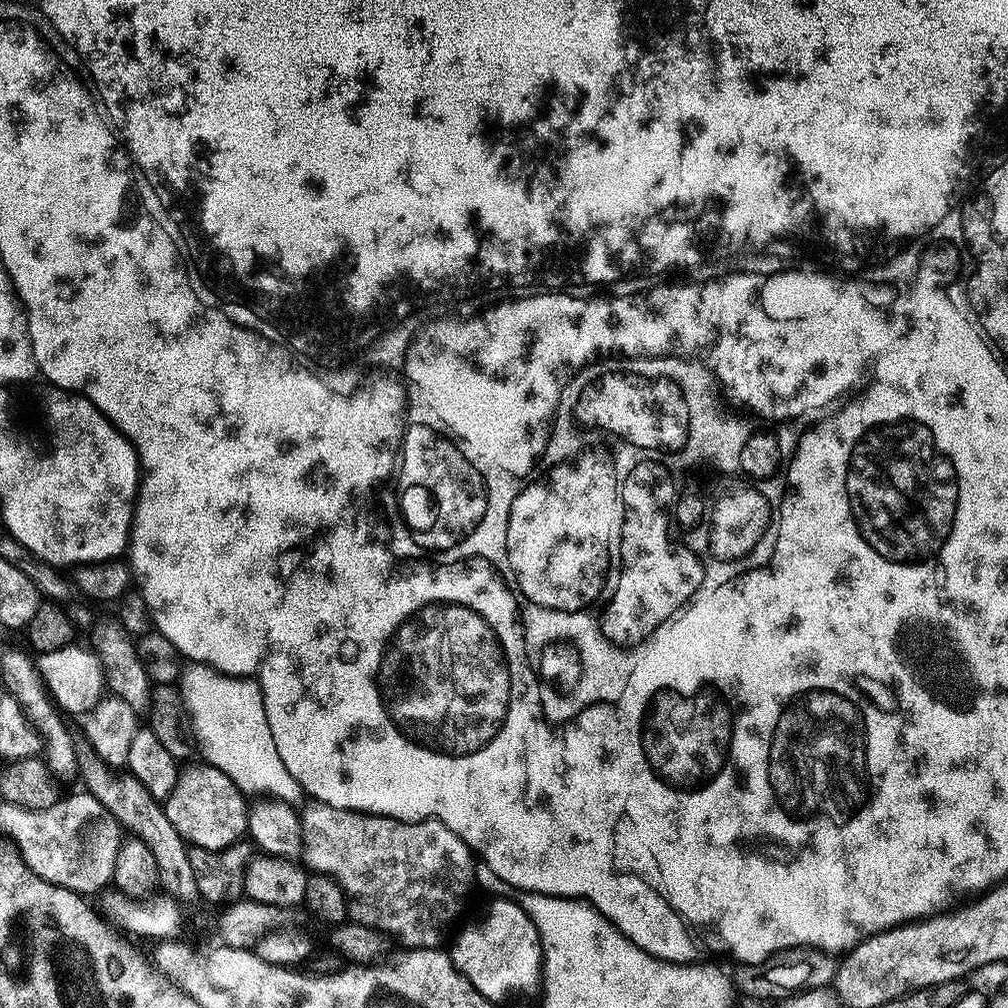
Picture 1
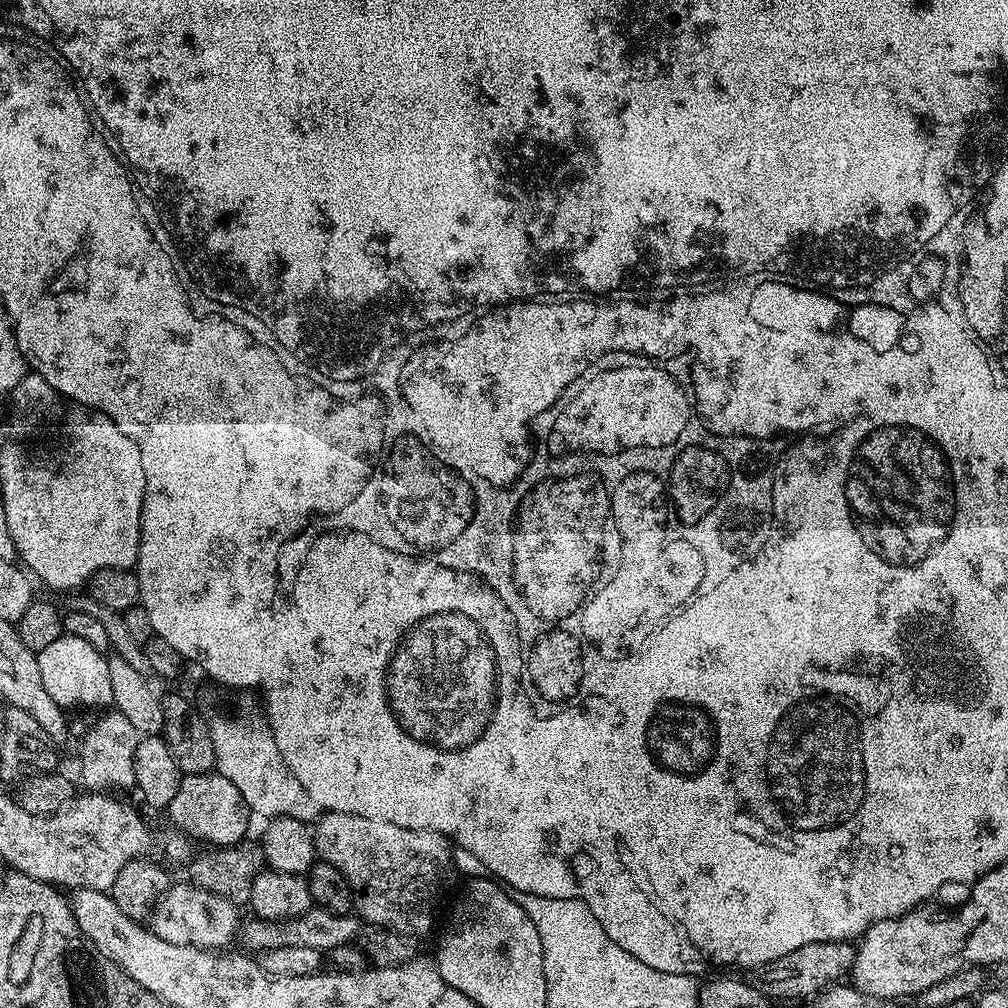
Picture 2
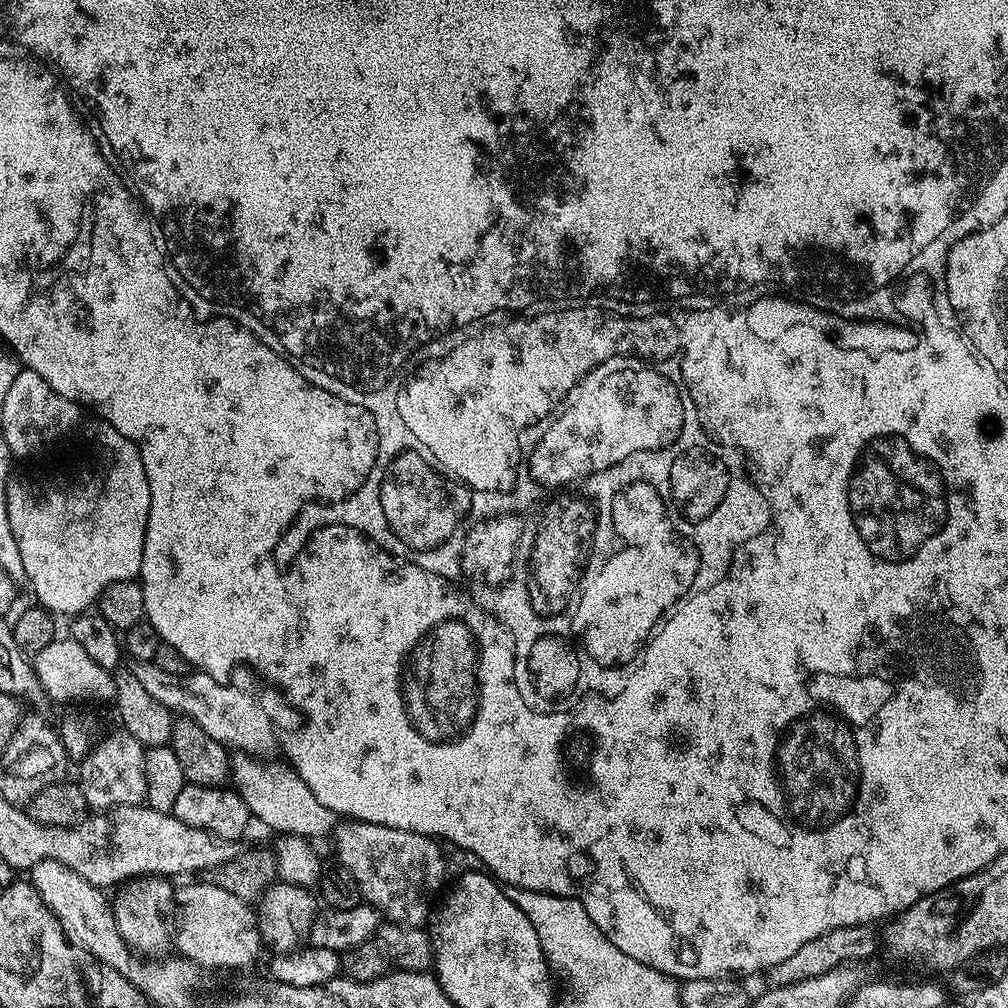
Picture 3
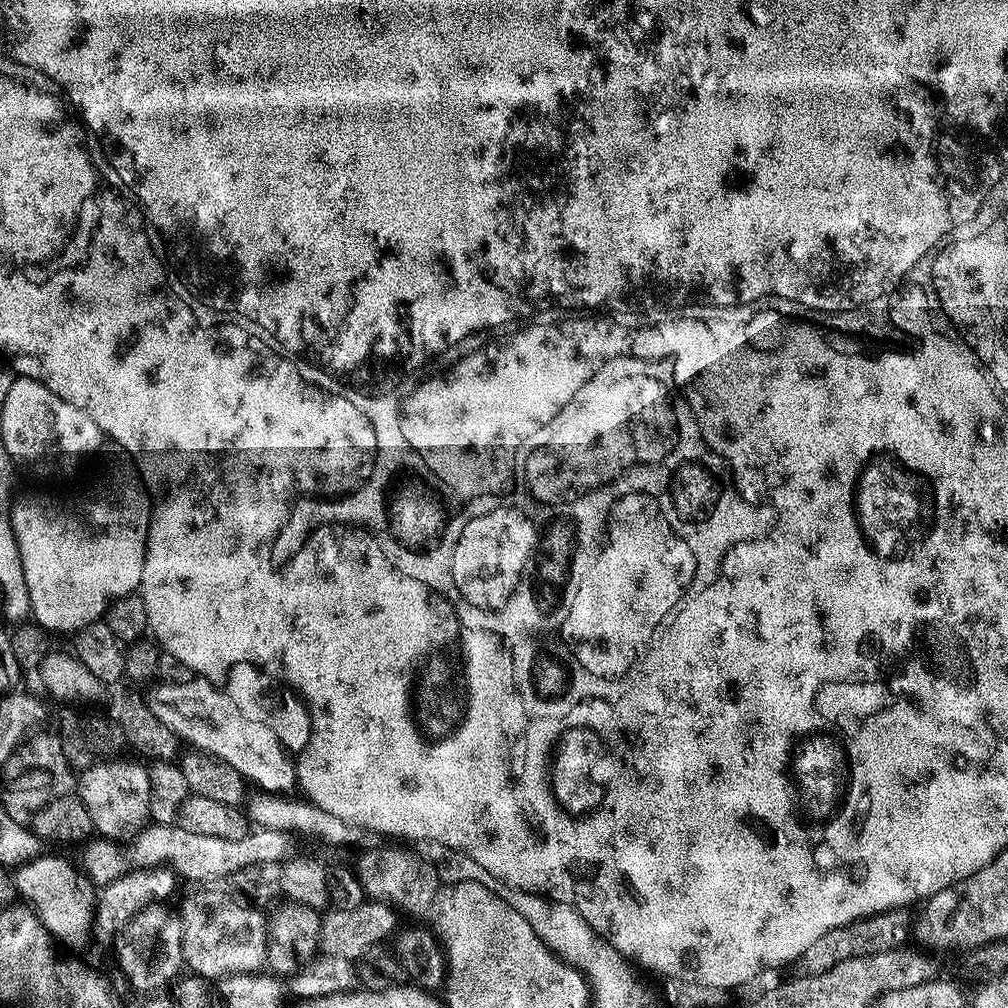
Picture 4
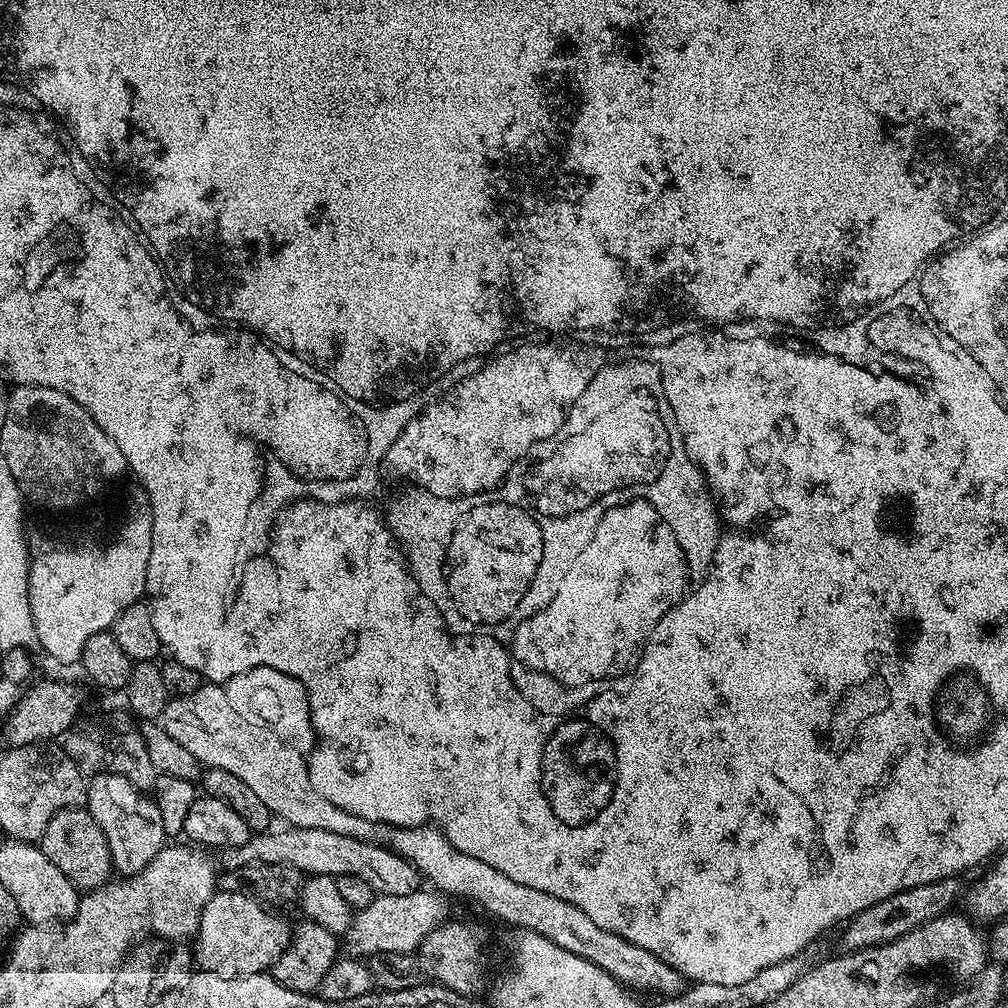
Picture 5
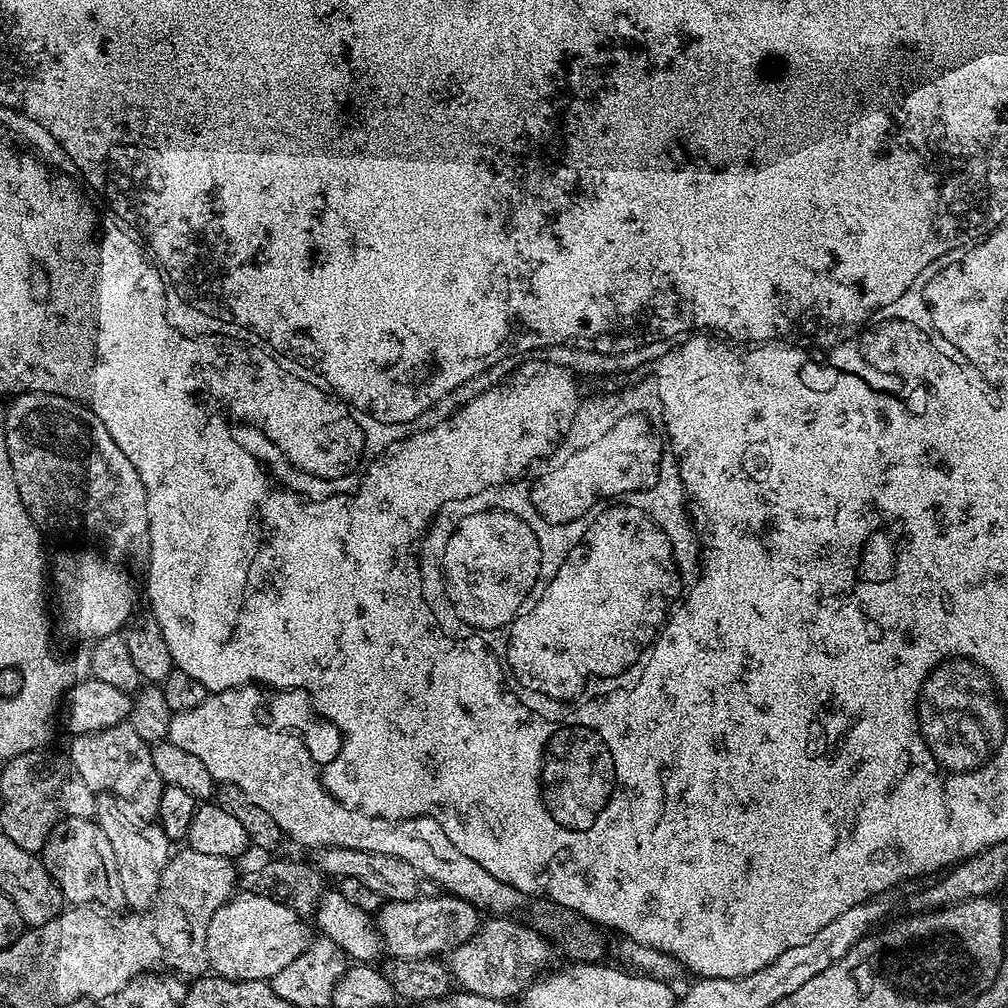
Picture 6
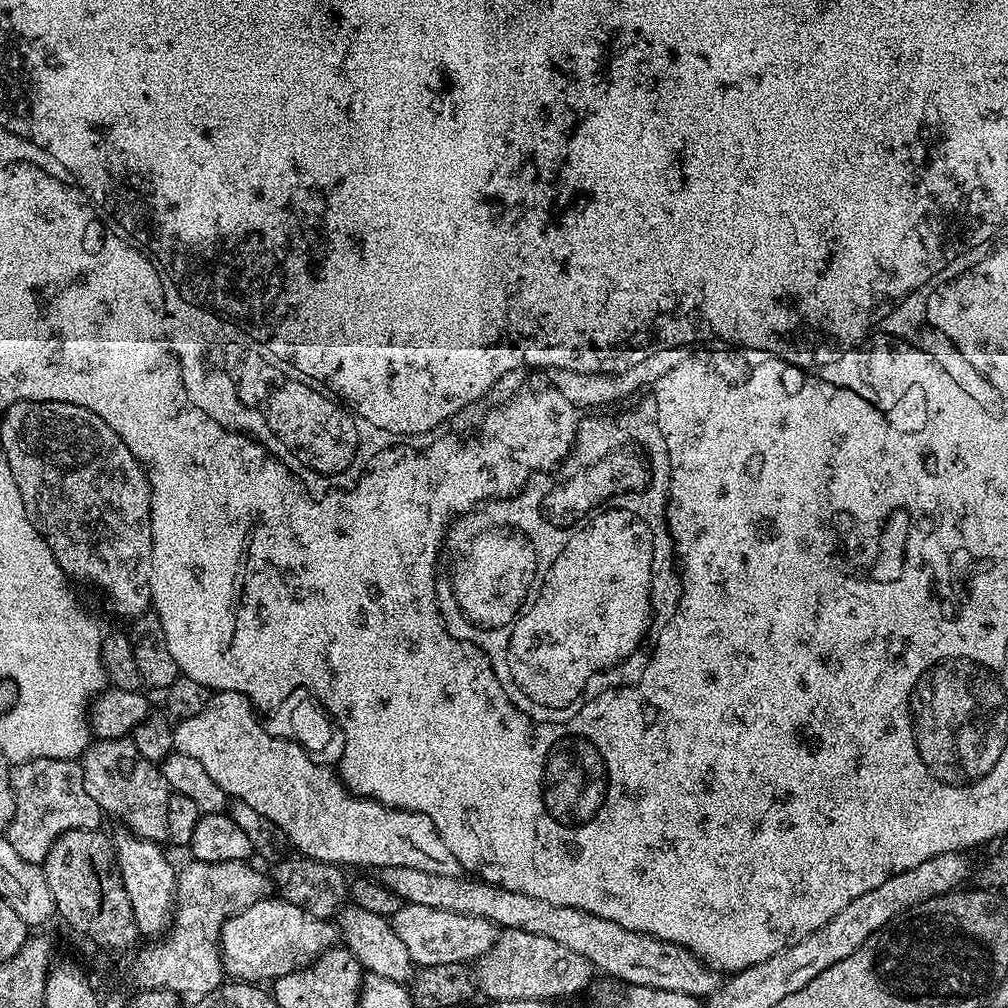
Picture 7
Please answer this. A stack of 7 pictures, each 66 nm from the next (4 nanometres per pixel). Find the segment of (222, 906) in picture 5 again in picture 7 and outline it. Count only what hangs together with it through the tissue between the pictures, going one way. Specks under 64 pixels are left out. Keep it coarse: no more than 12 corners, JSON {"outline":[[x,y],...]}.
{"outline":[[265,898],[220,931],[233,981],[271,982],[337,940],[331,919]]}

